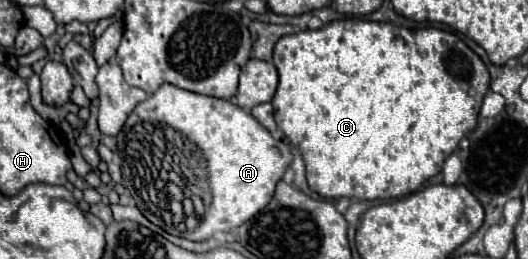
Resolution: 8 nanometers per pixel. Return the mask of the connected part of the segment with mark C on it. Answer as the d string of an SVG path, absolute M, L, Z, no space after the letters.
M339 19L323 25L317 31L301 31L295 35L285 35L277 41L273 51L273 65L279 73L279 87L277 87L277 105L273 103L275 115L277 115L277 127L285 133L285 137L301 151L305 165L307 165L307 181L313 193L317 193L323 199L361 199L361 201L373 201L373 199L395 199L403 197L407 193L417 191L427 179L435 177L439 169L443 167L443 161L457 151L459 141L475 129L477 115L483 103L483 97L489 91L489 71L485 63L453 33L425 27L425 29L407 29L397 27L391 23L375 23L375 21L363 21L363 19Z

